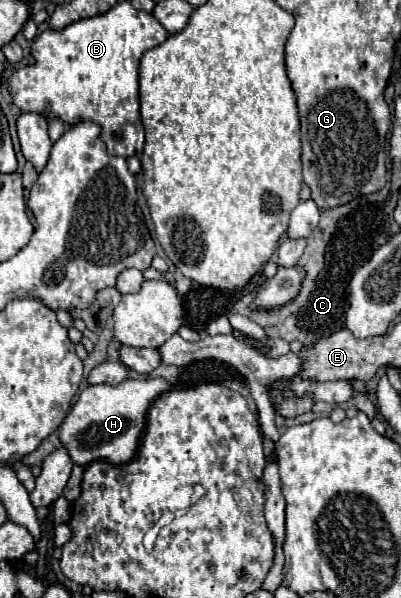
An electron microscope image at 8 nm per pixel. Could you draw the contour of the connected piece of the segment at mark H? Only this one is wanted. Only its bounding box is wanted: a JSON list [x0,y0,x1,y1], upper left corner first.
[61,378,169,466]

